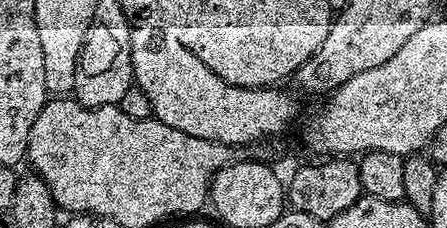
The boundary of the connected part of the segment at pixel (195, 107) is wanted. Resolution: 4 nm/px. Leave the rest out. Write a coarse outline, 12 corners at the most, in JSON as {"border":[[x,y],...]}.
{"border":[[153,25],[134,84],[184,135],[241,147],[284,132],[282,87],[236,87]]}

